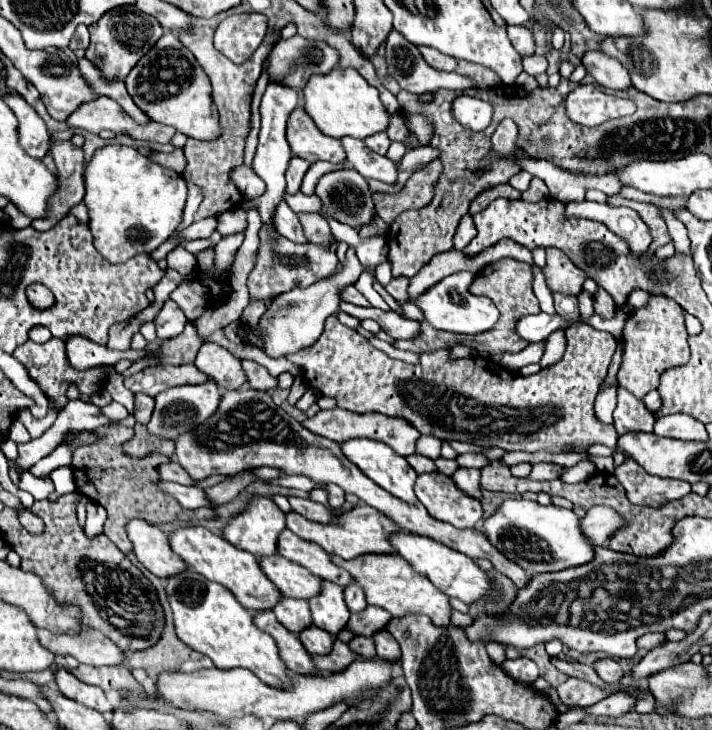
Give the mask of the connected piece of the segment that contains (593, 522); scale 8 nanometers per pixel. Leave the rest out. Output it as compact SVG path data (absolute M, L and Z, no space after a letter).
M593 506L581 518L581 532L591 544L607 546L609 536L623 526L623 520L609 506Z

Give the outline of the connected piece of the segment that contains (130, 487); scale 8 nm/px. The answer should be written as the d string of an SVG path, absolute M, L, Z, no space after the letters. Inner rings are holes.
M109 426L109 428L97 430L97 432L99 432L101 440L91 446L77 448L73 452L71 468L73 468L77 490L107 510L107 522L103 526L103 532L125 554L131 552L131 544L125 534L125 524L131 518L145 518L149 522L153 520L153 524L163 524L163 522L173 522L173 520L187 522L187 520L195 520L195 518L201 520L201 518L215 516L213 510L185 510L181 504L177 504L177 500L173 500L171 496L165 496L153 484L153 480L159 480L157 464L169 462L171 458L161 456L161 454L151 454L147 458L131 458L119 448L125 440L129 440L133 436L133 428Z

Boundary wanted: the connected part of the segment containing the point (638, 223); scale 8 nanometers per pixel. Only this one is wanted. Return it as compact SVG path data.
M565 202L567 218L589 218L609 226L619 238L623 238L633 256L643 254L651 244L651 234L639 214L631 208L615 208L599 202Z

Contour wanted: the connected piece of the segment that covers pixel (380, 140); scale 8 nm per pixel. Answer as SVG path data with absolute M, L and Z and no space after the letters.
M377 132L377 134L373 134L373 136L367 136L367 138L365 138L365 144L367 144L373 152L377 152L377 154L385 154L387 148L389 148L389 144L391 144L391 140L389 140L387 132Z

